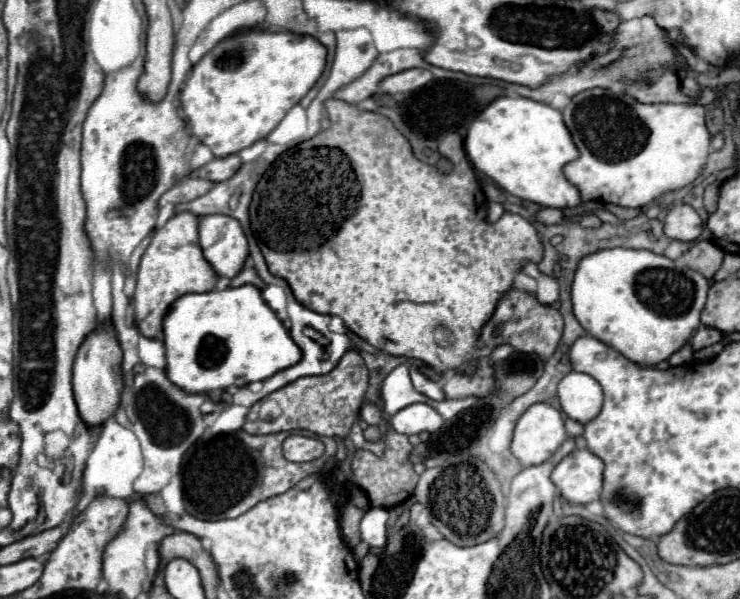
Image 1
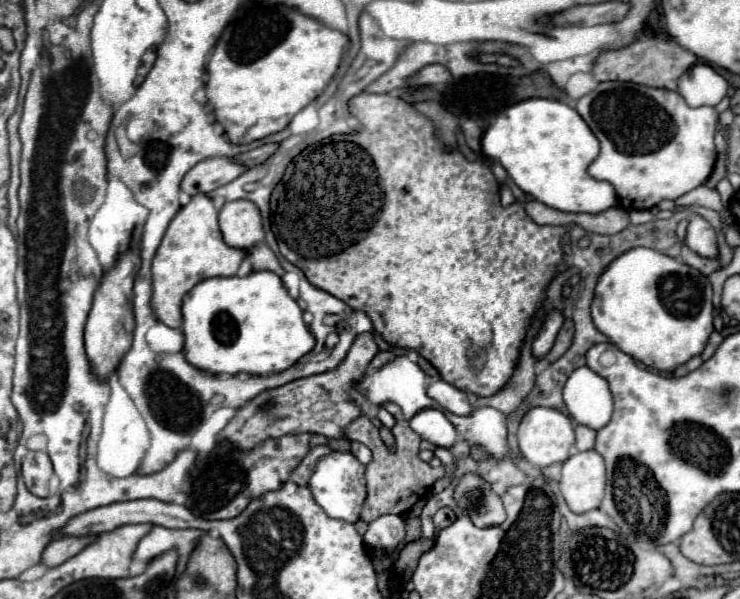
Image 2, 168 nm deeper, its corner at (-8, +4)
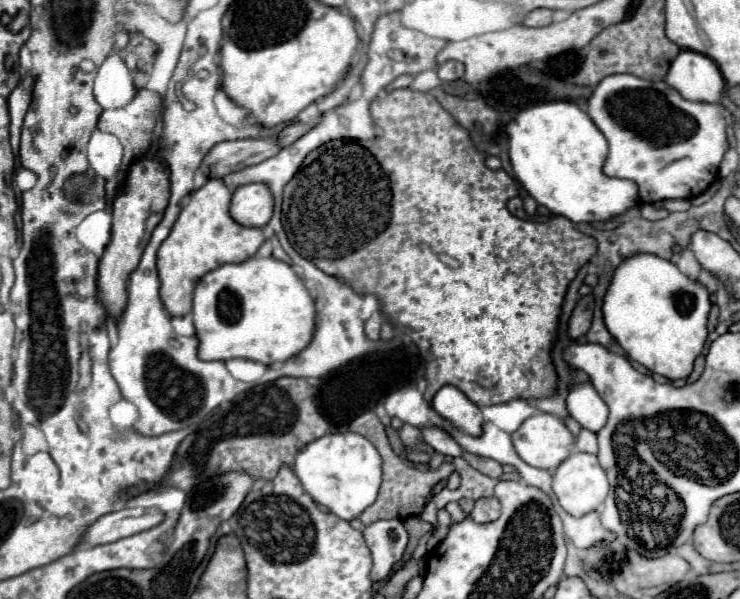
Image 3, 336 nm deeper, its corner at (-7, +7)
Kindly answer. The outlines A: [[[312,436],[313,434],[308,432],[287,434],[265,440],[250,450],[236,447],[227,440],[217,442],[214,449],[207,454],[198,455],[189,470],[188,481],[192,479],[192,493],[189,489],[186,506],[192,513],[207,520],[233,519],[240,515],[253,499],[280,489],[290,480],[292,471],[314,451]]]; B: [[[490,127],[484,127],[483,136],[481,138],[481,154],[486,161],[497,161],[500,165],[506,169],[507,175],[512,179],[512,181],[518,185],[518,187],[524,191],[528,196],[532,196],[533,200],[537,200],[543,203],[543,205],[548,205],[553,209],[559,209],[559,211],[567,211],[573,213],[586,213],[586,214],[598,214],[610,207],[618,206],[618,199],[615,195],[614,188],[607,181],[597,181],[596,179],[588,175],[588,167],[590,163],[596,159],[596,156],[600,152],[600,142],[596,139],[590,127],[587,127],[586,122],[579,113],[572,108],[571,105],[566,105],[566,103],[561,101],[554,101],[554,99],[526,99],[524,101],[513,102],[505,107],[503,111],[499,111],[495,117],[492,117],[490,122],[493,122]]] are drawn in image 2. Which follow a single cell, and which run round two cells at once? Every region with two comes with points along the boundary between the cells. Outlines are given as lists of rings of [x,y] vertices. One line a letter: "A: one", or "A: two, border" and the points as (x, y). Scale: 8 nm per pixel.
A: one
B: one

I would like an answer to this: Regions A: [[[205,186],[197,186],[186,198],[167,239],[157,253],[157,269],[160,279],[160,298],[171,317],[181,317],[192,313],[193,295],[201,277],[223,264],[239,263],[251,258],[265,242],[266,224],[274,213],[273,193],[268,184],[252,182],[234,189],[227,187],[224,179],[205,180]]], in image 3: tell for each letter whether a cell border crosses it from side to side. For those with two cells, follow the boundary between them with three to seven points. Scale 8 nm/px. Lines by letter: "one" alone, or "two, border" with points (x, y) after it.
A: two, border (233, 189), (229, 205), (230, 215), (243, 225), (263, 226), (265, 228)

